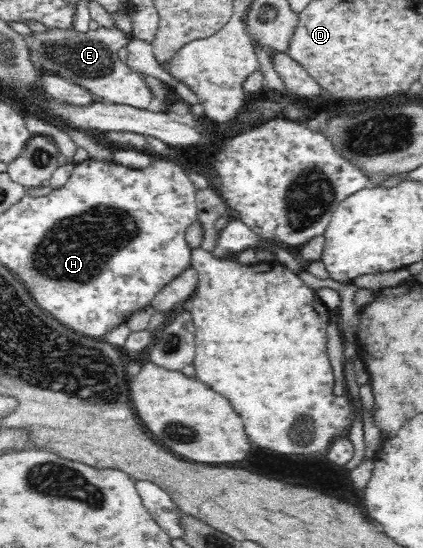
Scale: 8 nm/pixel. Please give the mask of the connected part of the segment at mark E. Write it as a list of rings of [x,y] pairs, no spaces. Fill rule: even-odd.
[[[99,27],[86,33],[79,33],[71,28],[63,30],[47,30],[36,32],[35,36],[26,37],[31,51],[33,62],[43,72],[61,74],[69,81],[77,83],[93,93],[101,101],[110,101],[113,104],[127,105],[139,109],[147,109],[153,101],[153,91],[139,73],[135,73],[123,64],[117,56],[118,48],[127,46],[131,35],[123,33],[118,28]]]

